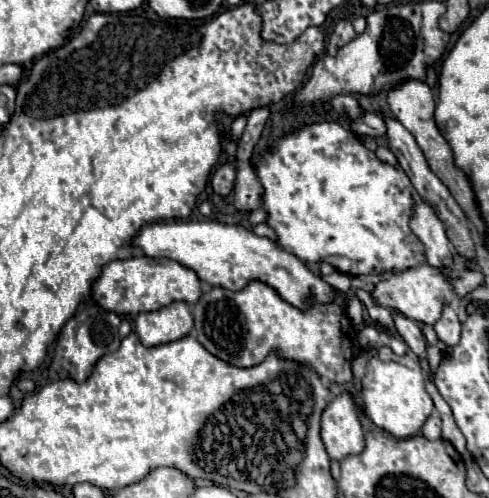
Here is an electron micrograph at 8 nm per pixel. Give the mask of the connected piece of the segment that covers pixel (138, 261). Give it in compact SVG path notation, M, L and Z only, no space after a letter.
M132 257L126 261L112 261L102 269L102 275L92 287L94 299L108 311L118 315L138 315L140 311L156 311L166 307L172 301L196 303L202 295L200 277L172 261L172 259L154 259L154 257Z

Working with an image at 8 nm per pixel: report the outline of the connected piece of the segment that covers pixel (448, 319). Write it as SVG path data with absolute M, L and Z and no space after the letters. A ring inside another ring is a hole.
M444 307L442 319L434 325L434 331L448 347L456 347L456 343L460 343L460 319L452 307Z

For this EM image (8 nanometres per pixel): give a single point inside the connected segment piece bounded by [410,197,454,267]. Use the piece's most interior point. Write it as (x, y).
(426, 227)

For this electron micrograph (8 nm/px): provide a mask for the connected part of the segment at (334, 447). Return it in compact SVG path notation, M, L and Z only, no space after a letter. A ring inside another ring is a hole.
M346 393L338 395L326 405L320 429L326 453L334 461L348 455L358 455L364 449L364 431L356 415L354 401Z

